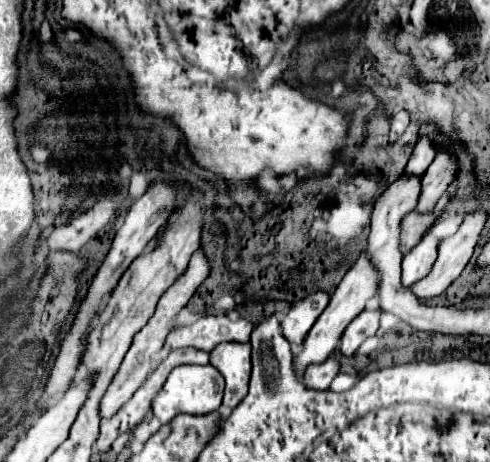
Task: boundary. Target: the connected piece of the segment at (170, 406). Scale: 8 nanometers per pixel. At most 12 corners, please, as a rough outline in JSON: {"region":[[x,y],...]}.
{"region":[[210,364],[176,366],[152,400],[162,424],[220,408],[224,380]]}

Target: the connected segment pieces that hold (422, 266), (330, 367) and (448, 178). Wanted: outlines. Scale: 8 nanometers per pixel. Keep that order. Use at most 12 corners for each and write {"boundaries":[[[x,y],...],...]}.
{"boundaries":[[[426,234],[402,258],[402,284],[408,288],[430,272],[438,240]],[[332,358],[306,368],[308,390],[328,390],[340,366]],[[436,154],[422,176],[416,206],[426,214],[452,184],[458,162]]]}

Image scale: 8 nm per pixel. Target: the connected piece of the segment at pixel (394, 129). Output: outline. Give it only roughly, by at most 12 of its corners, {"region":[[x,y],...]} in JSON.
{"region":[[408,112],[390,118],[390,142],[394,142],[410,124]]}

